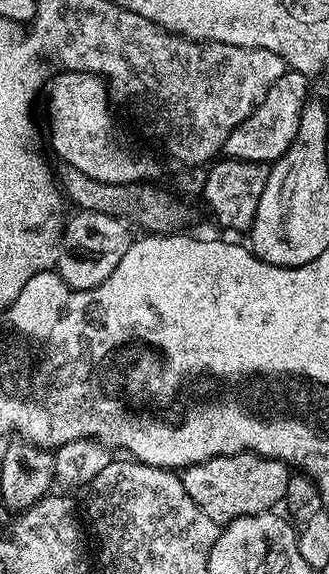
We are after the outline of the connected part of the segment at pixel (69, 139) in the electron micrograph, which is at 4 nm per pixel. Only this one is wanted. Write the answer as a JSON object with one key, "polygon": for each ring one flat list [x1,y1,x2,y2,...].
{"polygon":[[61,70,57,74,50,73,43,89,45,100,45,118,49,121,49,146,61,157,66,166,79,168,83,176,91,176,91,180,99,180,103,184,146,184,157,180,161,174,161,166,145,150,140,150,135,143,117,127,113,114,109,111,111,98,107,93,105,79,91,72,78,70]]}

